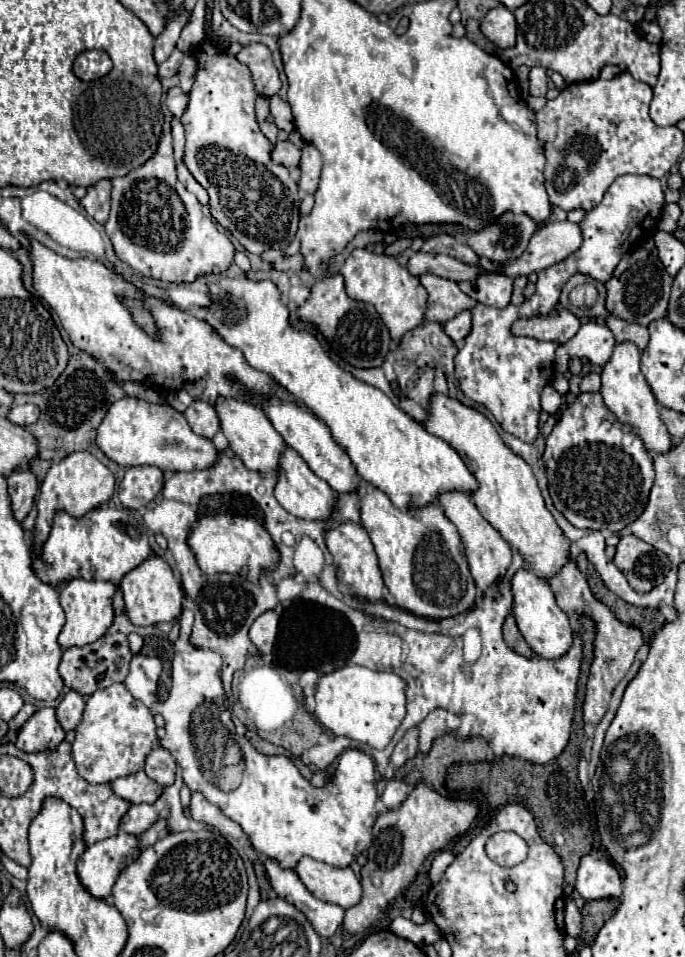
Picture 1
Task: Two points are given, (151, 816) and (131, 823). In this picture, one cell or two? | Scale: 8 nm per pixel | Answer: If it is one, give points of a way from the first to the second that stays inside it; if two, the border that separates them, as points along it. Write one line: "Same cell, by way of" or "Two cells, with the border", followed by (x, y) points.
Same cell, by way of (141, 823)

